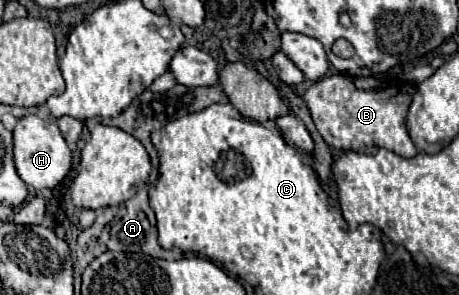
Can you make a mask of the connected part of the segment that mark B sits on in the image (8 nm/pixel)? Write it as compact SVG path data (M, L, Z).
M333 74L315 82L303 98L311 110L319 134L331 148L363 154L375 154L379 148L387 148L403 158L413 158L417 154L417 148L405 128L405 116L413 94L415 86L411 84L403 84L391 90L365 92L357 90L351 78L343 74Z

